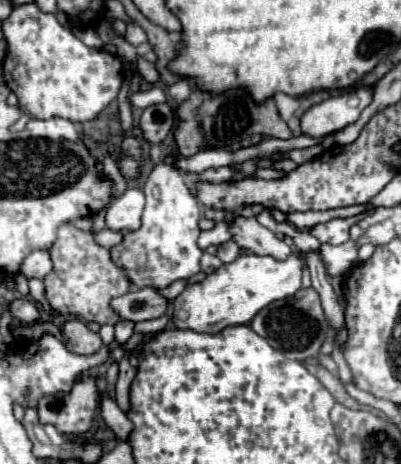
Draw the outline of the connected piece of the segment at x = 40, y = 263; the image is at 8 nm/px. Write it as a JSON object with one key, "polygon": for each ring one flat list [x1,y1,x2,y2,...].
{"polygon":[[34,250,24,262,20,272,26,278,44,278,52,270,52,258,48,250]]}

